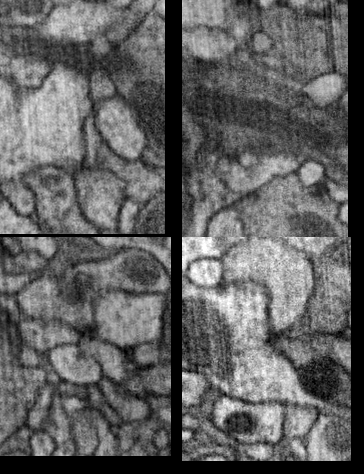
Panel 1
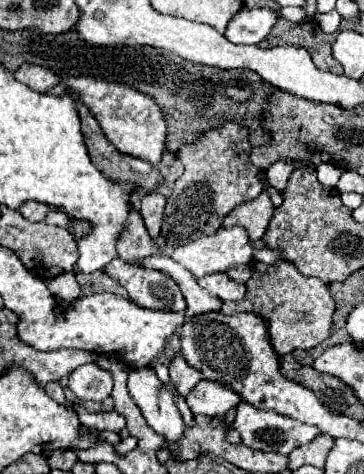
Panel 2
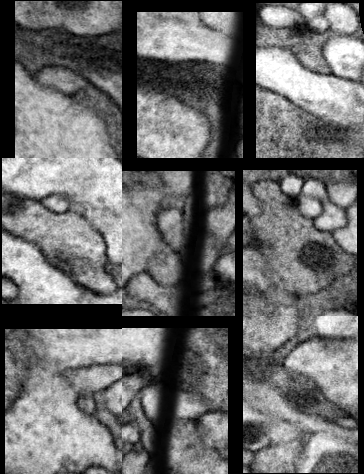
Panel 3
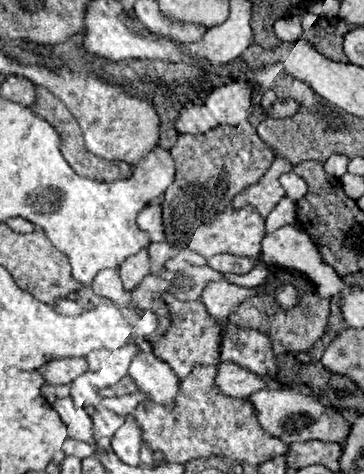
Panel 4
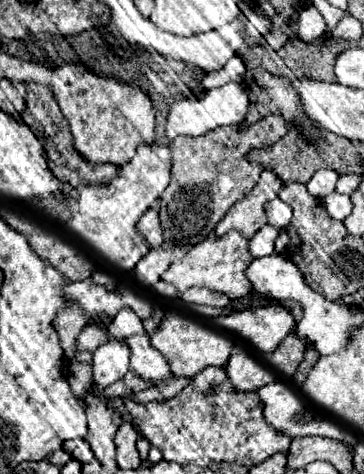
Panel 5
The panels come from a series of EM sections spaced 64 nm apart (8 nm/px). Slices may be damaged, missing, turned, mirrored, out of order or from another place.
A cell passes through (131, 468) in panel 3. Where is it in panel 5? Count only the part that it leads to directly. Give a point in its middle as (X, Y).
(128, 435)

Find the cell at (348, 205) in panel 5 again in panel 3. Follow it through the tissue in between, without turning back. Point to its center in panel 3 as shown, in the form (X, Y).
(310, 207)

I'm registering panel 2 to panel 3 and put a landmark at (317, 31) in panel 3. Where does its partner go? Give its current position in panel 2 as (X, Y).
(328, 31)

